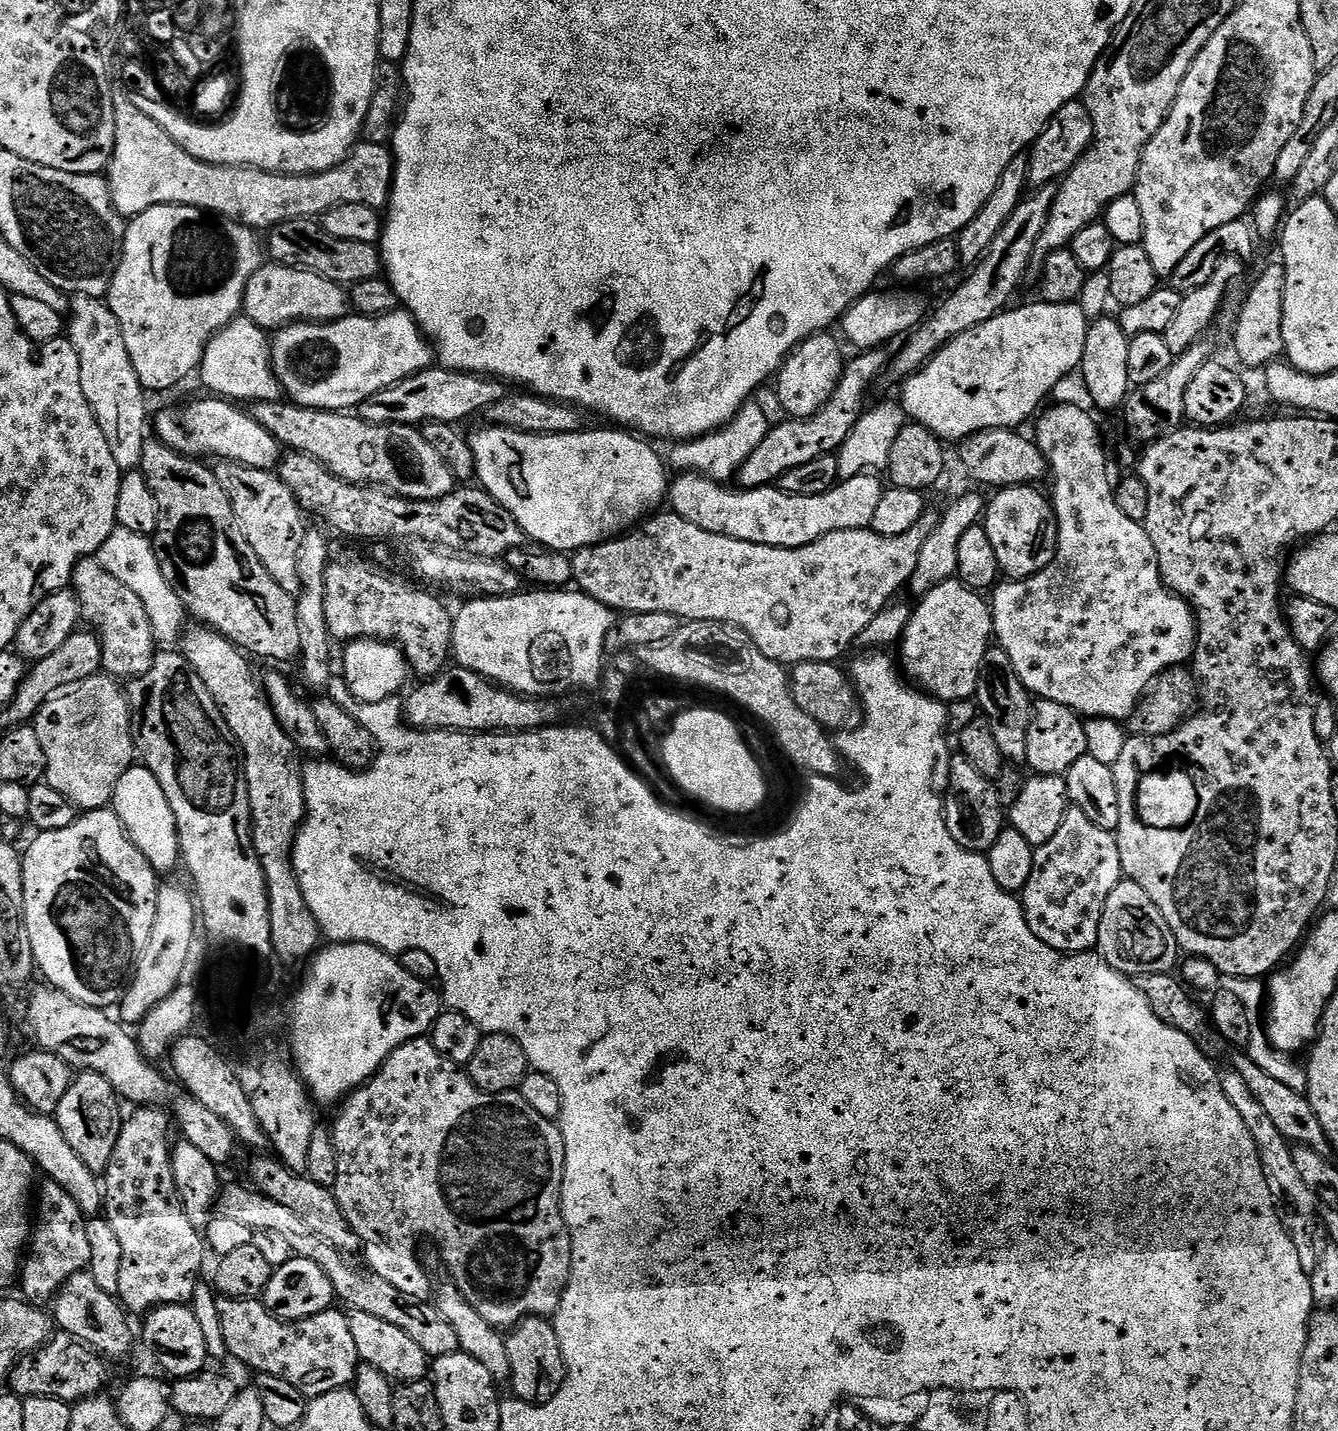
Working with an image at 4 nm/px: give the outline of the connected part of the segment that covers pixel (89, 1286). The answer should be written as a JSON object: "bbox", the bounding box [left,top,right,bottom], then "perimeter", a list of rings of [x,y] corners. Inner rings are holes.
{"bbox":[50,1270,132,1361],"perimeter":[[[85,1270],[65,1282],[50,1308],[54,1324],[61,1333],[74,1336],[105,1361],[124,1360],[132,1352],[132,1324],[129,1313],[116,1296],[106,1294],[98,1282]],[[56,1315],[56,1316],[55,1316]]]}

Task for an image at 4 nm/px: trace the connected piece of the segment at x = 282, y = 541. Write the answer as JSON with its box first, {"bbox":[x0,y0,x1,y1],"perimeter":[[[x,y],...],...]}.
{"bbox":[214,459,306,593],"perimeter":[[[217,459],[214,471],[230,498],[230,506],[234,506],[234,514],[242,526],[242,534],[246,534],[246,542],[250,542],[254,554],[258,554],[258,562],[270,570],[274,582],[278,582],[282,590],[299,593],[302,587],[299,562],[300,547],[306,531],[305,513],[294,498],[290,486],[286,486],[286,482],[282,482],[275,471],[242,466],[233,460]]]}

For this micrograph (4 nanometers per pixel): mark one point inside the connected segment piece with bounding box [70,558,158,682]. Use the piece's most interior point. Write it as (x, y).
(129, 646)

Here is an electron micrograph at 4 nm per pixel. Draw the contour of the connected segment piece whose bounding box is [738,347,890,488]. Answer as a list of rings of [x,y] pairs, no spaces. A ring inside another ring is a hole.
[[[887,347],[870,348],[856,354],[856,357],[845,363],[840,375],[840,385],[834,390],[830,402],[818,410],[818,414],[809,416],[807,420],[789,418],[780,425],[769,427],[766,438],[758,442],[758,446],[742,462],[738,473],[740,488],[766,488],[775,485],[786,474],[786,470],[794,470],[798,466],[806,466],[806,462],[814,462],[814,458],[831,456],[839,453],[840,447],[854,430],[856,423],[866,411],[869,403],[868,391],[876,379],[890,363],[890,352]]]

